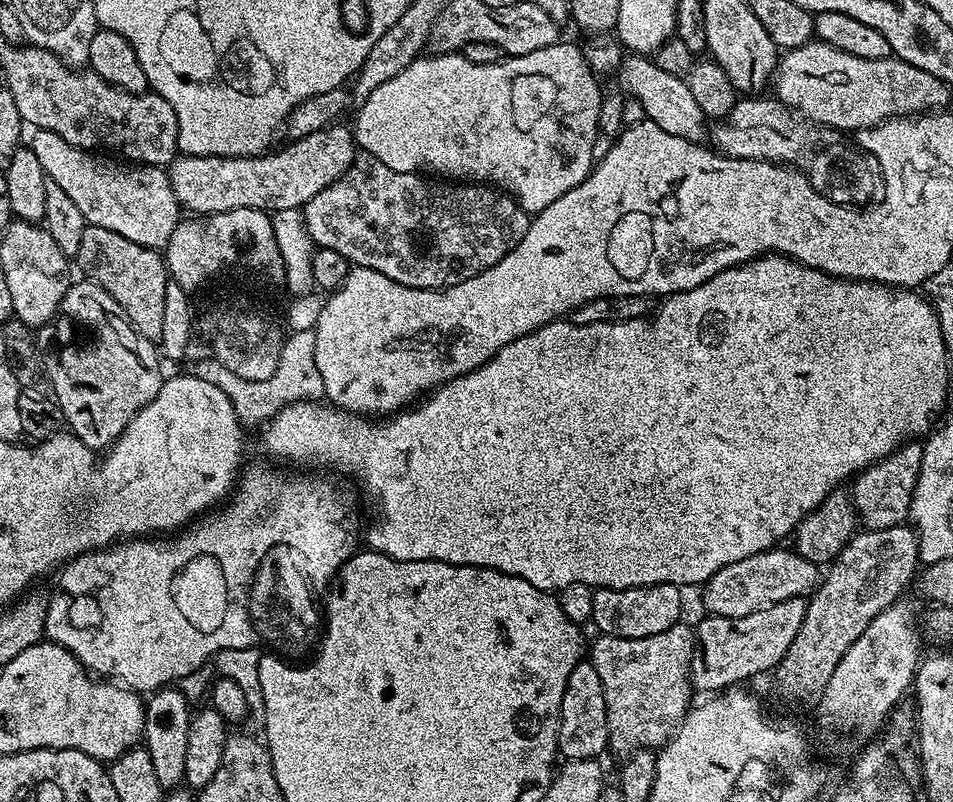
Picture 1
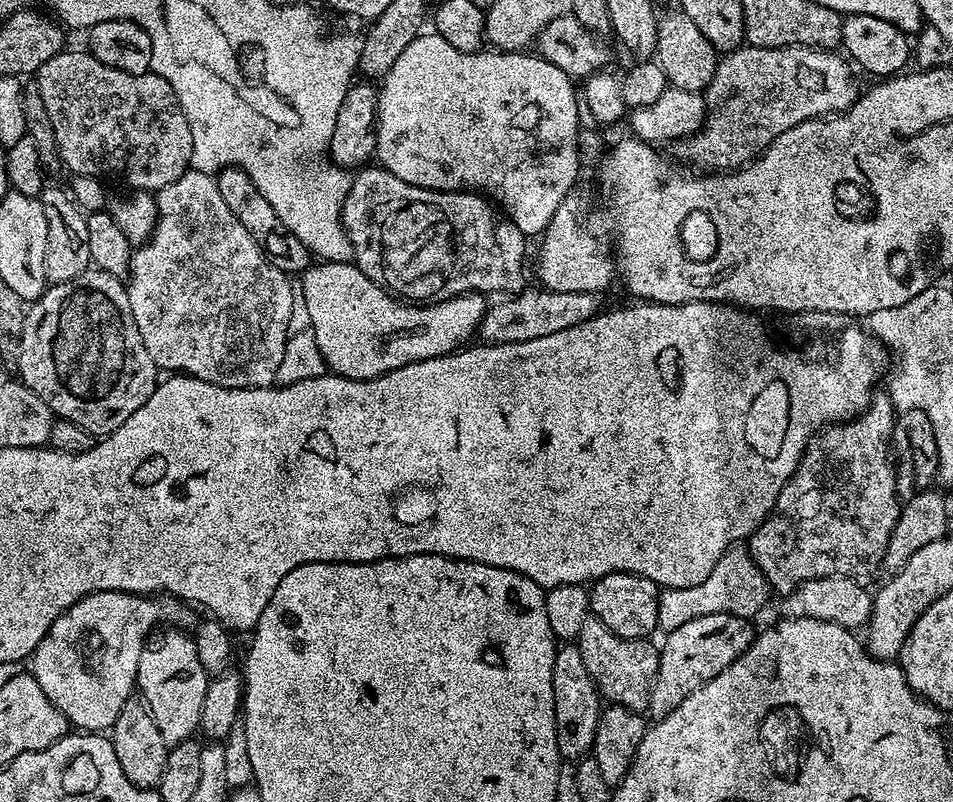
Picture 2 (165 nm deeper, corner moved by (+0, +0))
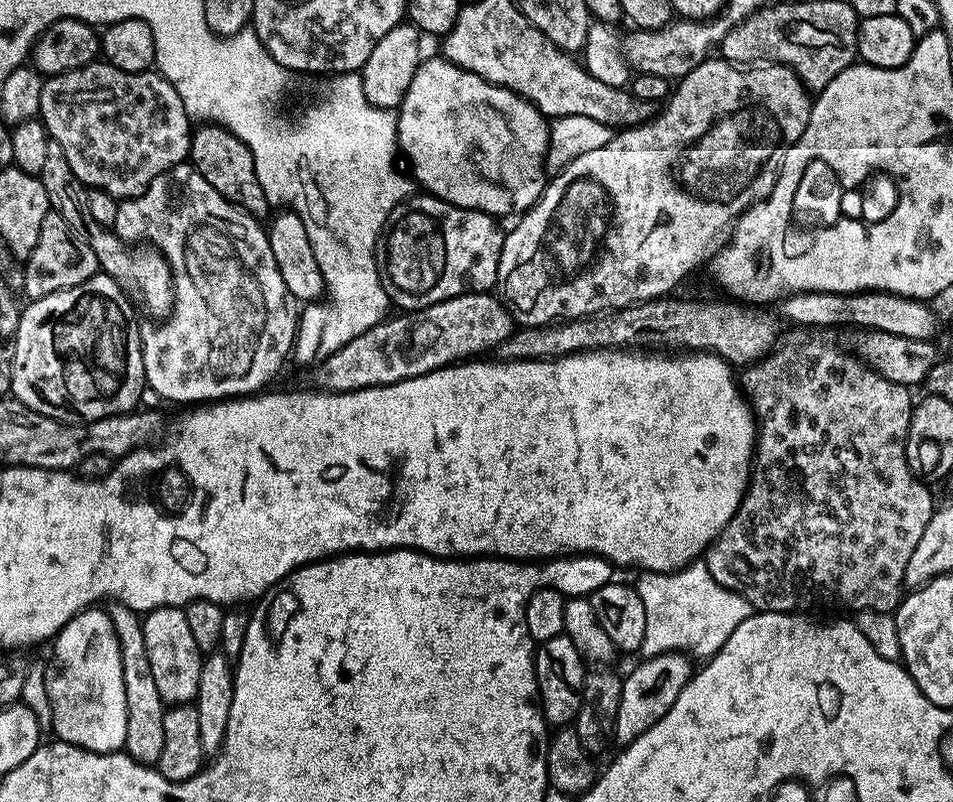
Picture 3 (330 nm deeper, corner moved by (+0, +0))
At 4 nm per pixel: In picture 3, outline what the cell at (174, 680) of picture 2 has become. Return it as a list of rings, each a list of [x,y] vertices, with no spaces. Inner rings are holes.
[[[183,607],[155,608],[143,617],[144,637],[150,654],[150,670],[154,674],[154,682],[158,685],[158,694],[165,705],[192,704],[198,694],[198,674],[206,667],[198,642],[186,622]]]

